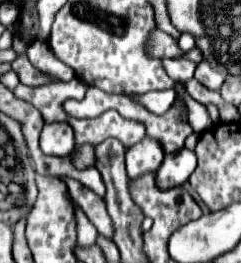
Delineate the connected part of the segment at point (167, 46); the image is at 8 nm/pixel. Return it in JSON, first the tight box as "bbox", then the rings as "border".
{"bbox":[145,28,183,58],"border":[[[153,28],[149,32],[149,42],[145,46],[145,52],[151,58],[175,58],[175,56],[183,54],[177,46],[177,40],[173,40],[169,34],[165,34],[157,28]]]}

